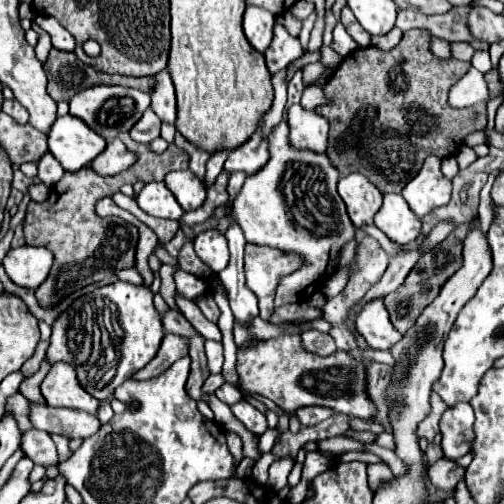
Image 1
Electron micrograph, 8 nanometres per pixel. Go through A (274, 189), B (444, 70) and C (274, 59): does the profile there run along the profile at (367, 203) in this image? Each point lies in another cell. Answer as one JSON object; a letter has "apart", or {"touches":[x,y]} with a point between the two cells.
{"A":{"touches":[345,205]},"B":{"touches":[365,177]},"C":"apart"}

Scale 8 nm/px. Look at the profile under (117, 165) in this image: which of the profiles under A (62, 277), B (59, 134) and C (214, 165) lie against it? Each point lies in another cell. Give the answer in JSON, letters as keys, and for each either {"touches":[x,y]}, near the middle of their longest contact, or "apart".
{"A":{"touches":[101,174]},"B":{"touches":[98,155]},"C":"apart"}

